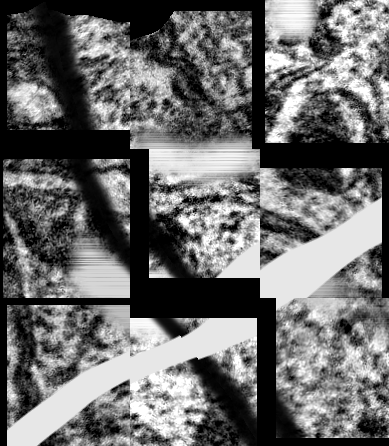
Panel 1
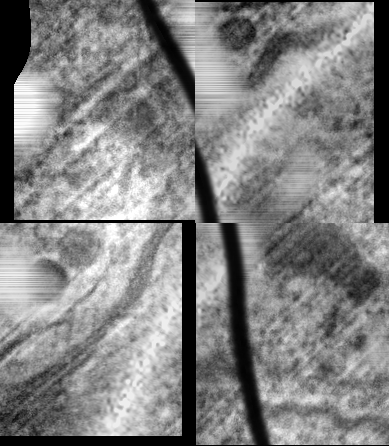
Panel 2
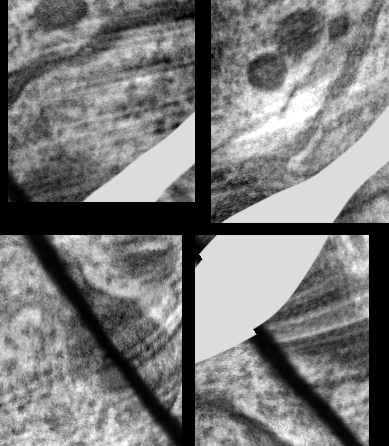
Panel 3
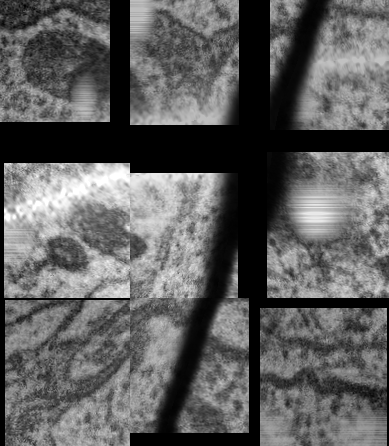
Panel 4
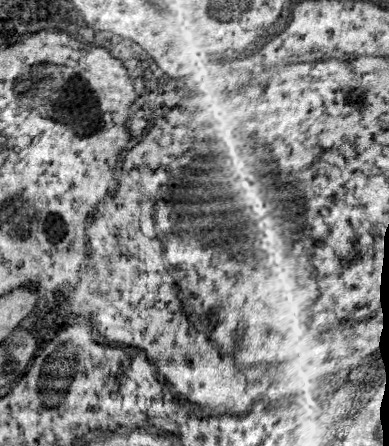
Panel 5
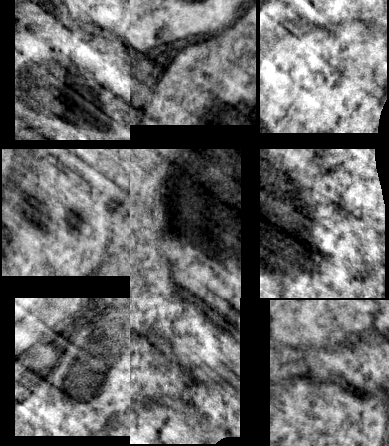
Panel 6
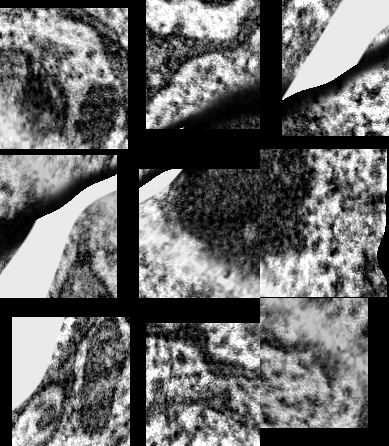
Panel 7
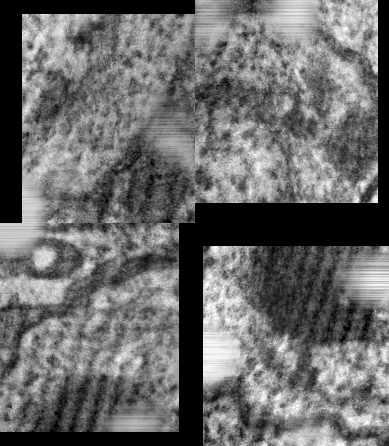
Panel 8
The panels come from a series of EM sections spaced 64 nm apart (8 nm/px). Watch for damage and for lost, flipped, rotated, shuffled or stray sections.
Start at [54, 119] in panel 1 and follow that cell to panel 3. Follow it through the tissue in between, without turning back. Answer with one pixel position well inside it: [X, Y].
[259, 141]

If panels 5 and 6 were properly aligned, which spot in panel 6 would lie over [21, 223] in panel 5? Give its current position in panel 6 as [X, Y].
[41, 219]

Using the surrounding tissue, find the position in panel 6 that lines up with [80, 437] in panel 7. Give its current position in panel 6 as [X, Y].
[58, 405]

